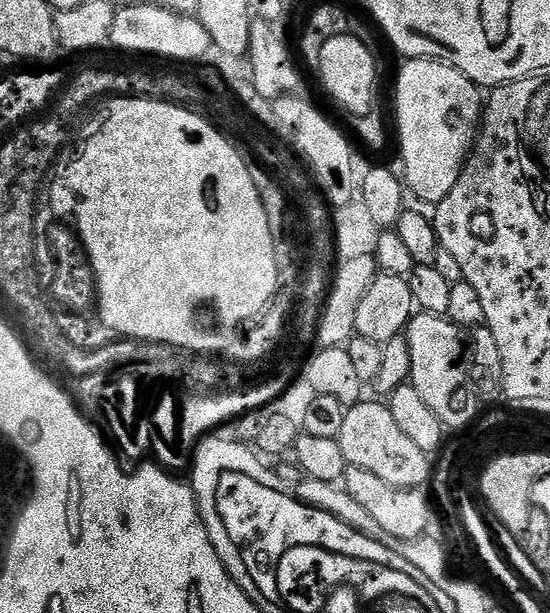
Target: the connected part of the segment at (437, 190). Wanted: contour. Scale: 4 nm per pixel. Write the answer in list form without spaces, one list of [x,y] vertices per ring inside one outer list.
[[[409,59],[404,64],[397,77],[397,133],[401,136],[401,161],[405,164],[403,181],[412,196],[414,193],[429,207],[436,207],[451,191],[451,187],[455,187],[461,168],[473,151],[483,120],[483,93],[471,79],[444,61]]]

